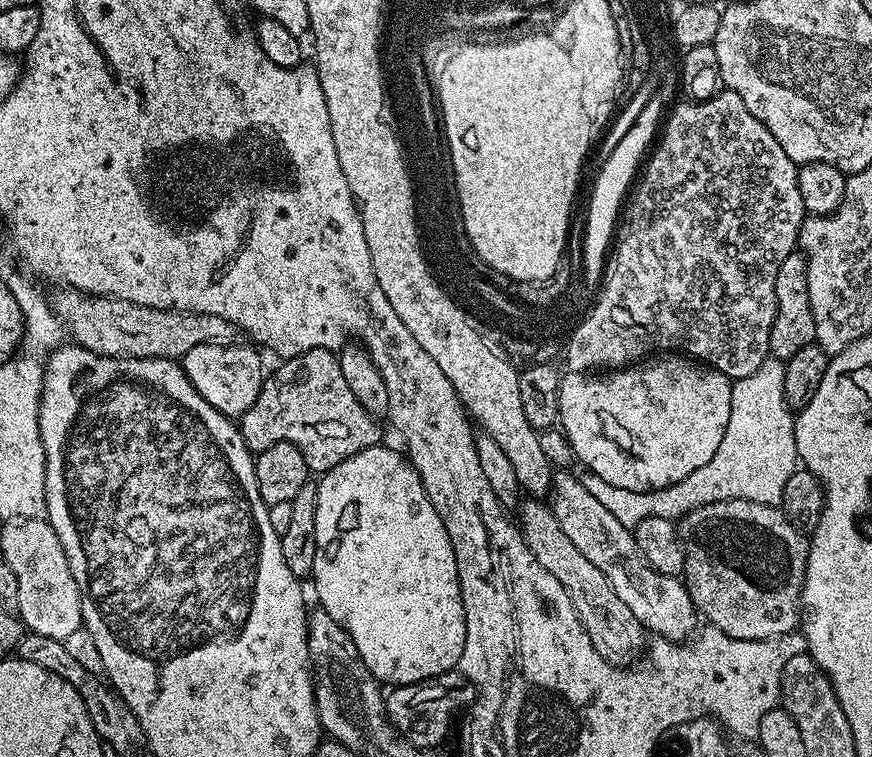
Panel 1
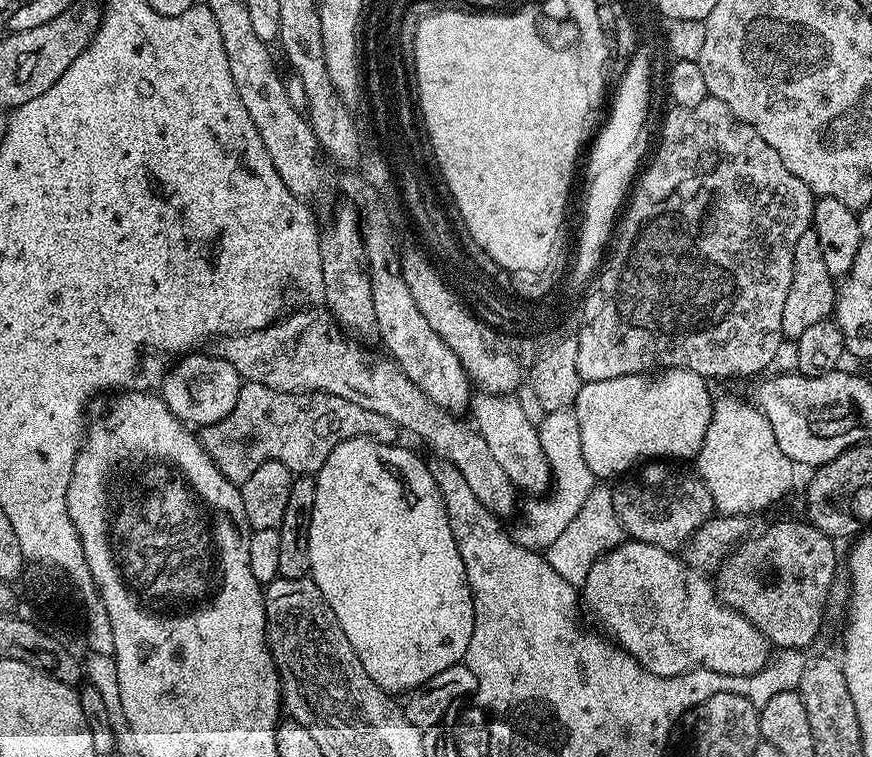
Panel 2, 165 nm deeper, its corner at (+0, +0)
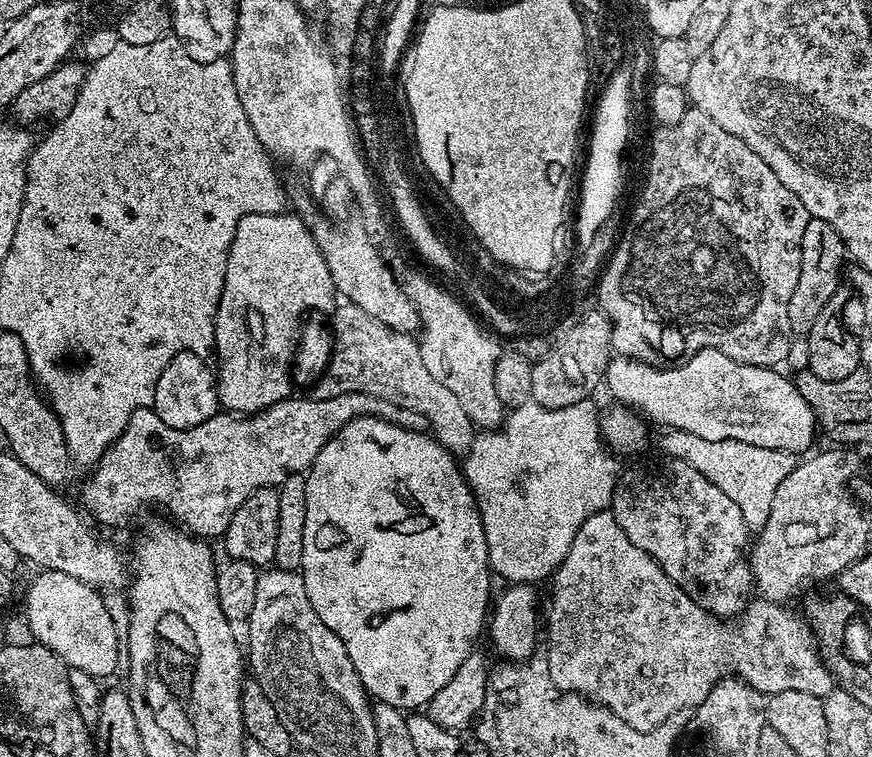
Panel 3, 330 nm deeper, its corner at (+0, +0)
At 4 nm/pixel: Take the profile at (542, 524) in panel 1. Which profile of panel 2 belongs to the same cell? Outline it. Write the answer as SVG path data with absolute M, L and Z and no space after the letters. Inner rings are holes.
M323 311L296 312L289 320L277 319L266 328L219 337L215 341L215 355L230 362L234 370L238 370L241 381L265 384L283 392L329 392L346 398L346 402L358 402L358 406L374 410L374 414L386 414L386 418L393 420L405 433L413 432L418 439L425 440L437 452L437 457L455 465L469 483L470 490L474 490L478 502L486 505L495 516L507 518L515 508L517 511L518 489L494 459L494 454L490 454L486 438L482 438L467 419L464 421L459 415L430 402L430 398L406 378L395 360L364 352L360 345L363 343L345 332L331 311Z

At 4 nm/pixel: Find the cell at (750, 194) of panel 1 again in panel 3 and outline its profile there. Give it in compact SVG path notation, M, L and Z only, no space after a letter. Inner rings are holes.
M695 106L689 107L687 114L682 118L682 122L666 124L657 127L655 130L657 132L652 136L652 153L648 156L648 177L644 180L644 189L641 190L640 197L636 200L636 205L633 206L632 210L630 208L630 215L627 217L622 231L619 233L618 239L615 241L602 271L599 273L604 284L604 306L608 312L611 312L612 319L616 320L615 349L618 356L627 356L629 360L641 360L644 364L659 365L661 362L679 362L692 356L695 352L713 348L730 358L734 358L734 362L746 362L750 366L770 368L780 366L780 364L783 365L788 359L788 351L794 339L794 333L790 326L790 298L794 294L794 286L798 286L798 274L802 266L802 234L806 234L806 222L810 218L806 206L802 206L798 194L794 194L794 190L789 190L778 179L778 174L774 174L774 170L770 170L770 166L766 166L766 162L762 162L762 158L758 158L758 154L754 154L754 150L750 150L750 146L746 146L746 142L742 142L742 138L734 138L734 134L722 130L722 126L718 126L718 122L714 122L714 118L710 118L710 114L698 110Z

